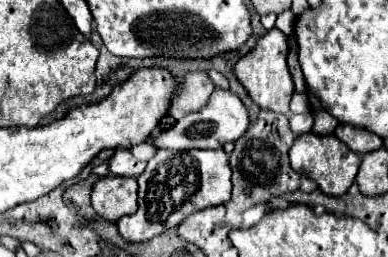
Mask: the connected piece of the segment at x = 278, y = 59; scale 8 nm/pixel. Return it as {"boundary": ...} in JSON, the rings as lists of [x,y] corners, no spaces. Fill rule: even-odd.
{"boundary":[[[271,28],[271,30],[267,30],[267,34],[263,38],[257,40],[257,44],[251,52],[247,52],[243,58],[239,58],[239,62],[235,64],[235,76],[245,86],[245,90],[249,92],[249,96],[253,98],[253,102],[259,108],[291,116],[289,100],[291,100],[295,88],[293,88],[293,80],[291,80],[291,74],[287,68],[287,54],[289,54],[287,36],[279,28]]]}

